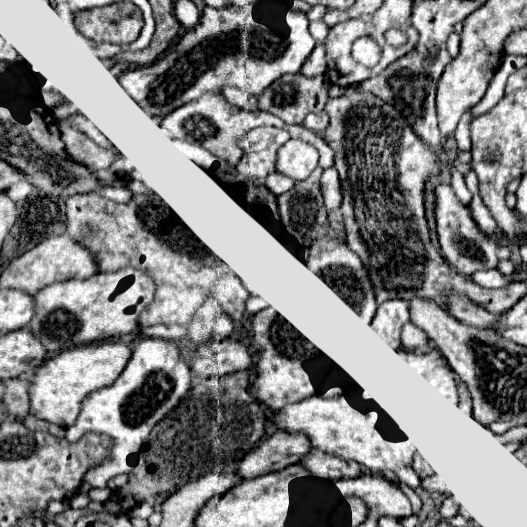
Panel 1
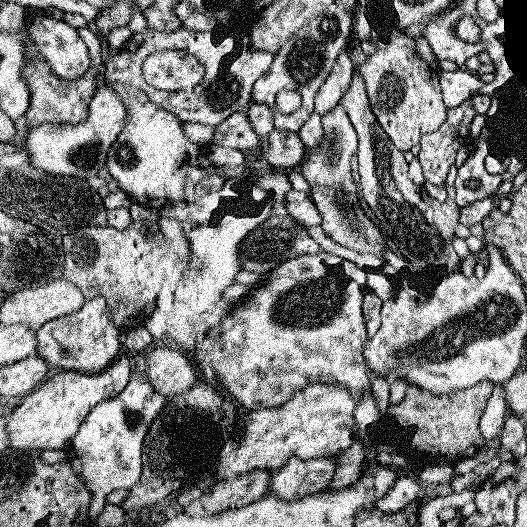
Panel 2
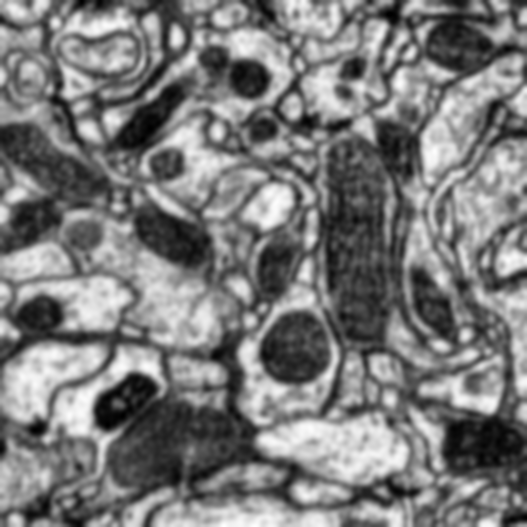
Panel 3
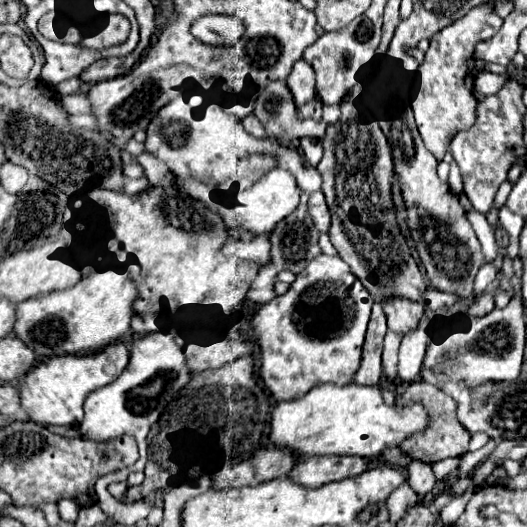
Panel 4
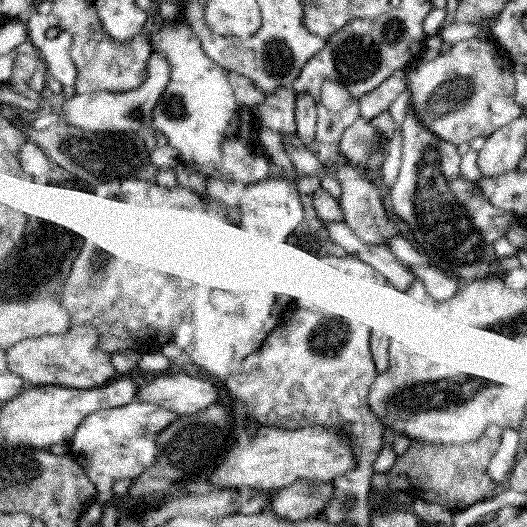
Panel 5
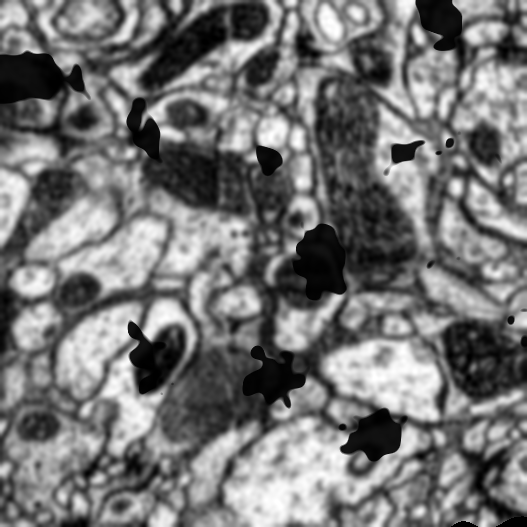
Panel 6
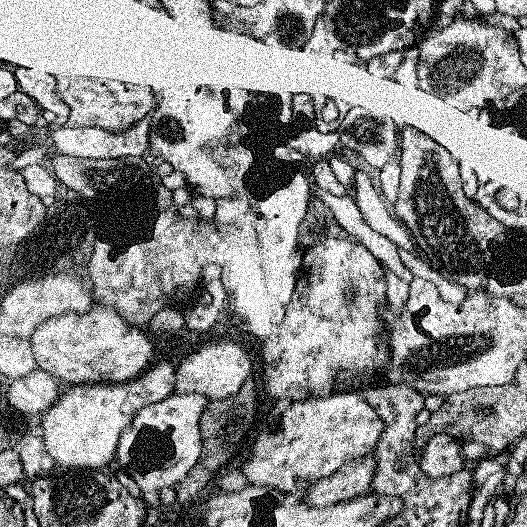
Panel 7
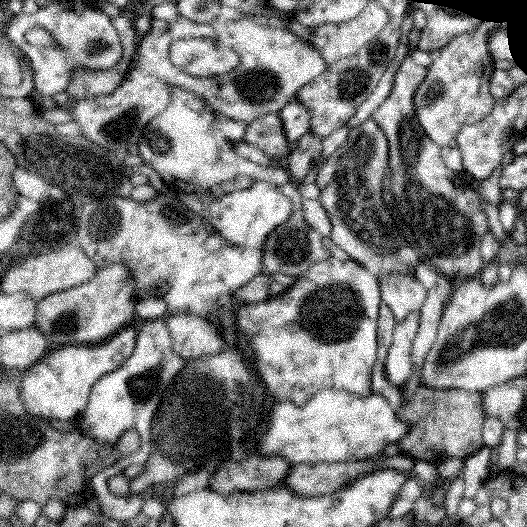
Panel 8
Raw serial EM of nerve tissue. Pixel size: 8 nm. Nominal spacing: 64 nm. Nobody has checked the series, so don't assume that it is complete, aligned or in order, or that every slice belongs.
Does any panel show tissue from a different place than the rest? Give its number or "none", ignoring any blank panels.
none

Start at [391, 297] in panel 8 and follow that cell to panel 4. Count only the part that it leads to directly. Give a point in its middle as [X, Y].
[404, 317]

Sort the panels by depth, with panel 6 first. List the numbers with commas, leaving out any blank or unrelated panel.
6, 1, 3, 4, 8, 2, 5, 7

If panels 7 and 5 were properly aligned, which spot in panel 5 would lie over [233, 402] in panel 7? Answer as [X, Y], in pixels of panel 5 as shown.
[189, 421]

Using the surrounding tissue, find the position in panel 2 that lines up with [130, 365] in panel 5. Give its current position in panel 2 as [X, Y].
[124, 340]

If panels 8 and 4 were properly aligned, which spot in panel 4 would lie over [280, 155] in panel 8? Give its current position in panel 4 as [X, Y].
[288, 135]

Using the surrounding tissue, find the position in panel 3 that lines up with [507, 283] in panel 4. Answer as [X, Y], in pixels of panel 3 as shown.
[489, 337]

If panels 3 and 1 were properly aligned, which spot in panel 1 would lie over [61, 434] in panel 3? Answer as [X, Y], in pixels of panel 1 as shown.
[89, 430]

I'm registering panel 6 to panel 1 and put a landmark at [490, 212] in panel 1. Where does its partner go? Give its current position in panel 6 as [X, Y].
[493, 201]

